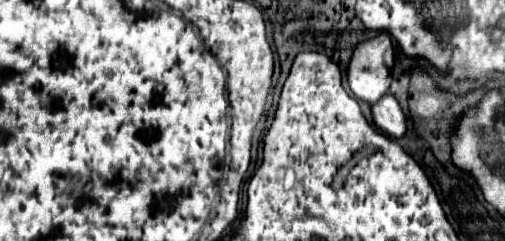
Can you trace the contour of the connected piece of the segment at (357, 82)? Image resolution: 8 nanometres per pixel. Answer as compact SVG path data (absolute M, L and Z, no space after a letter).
M386 33L358 43L352 61L346 69L352 93L370 105L378 103L388 93L392 81L392 67L394 51Z

